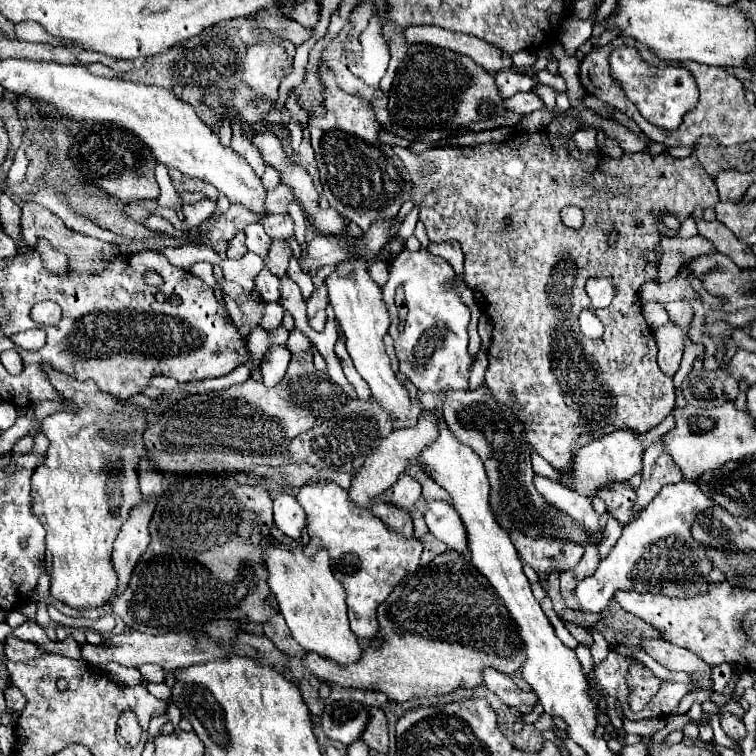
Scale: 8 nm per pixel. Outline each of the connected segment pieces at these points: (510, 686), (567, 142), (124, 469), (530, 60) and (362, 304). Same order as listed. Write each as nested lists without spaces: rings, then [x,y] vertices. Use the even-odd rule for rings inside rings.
[[[494,668],[482,670],[482,680],[484,680],[484,686],[486,686],[490,692],[494,692],[506,706],[514,706],[514,708],[518,708],[522,714],[532,712],[534,704],[538,702],[536,694],[520,690],[506,674],[496,672]]]
[[[514,134],[510,136],[506,142],[492,142],[492,144],[480,144],[480,146],[440,146],[440,148],[430,148],[422,154],[416,154],[408,148],[402,146],[394,146],[392,148],[396,152],[396,156],[404,162],[410,178],[412,178],[412,192],[438,192],[438,202],[434,206],[420,206],[420,220],[426,226],[428,238],[432,242],[444,242],[444,240],[456,240],[462,244],[462,252],[466,256],[464,260],[464,278],[468,288],[474,292],[476,302],[480,306],[482,312],[486,312],[494,324],[494,338],[492,338],[492,346],[488,350],[488,370],[486,370],[486,386],[492,390],[494,398],[498,398],[498,402],[506,404],[508,408],[512,408],[516,412],[516,416],[524,422],[526,428],[526,436],[528,436],[528,444],[538,450],[538,454],[542,458],[546,458],[556,470],[566,470],[570,466],[570,460],[574,456],[574,450],[588,444],[590,442],[590,434],[596,434],[598,438],[604,434],[610,434],[614,430],[636,430],[640,434],[650,432],[652,428],[656,428],[674,408],[674,382],[670,376],[666,376],[658,362],[656,362],[656,340],[654,334],[650,332],[642,310],[640,310],[640,298],[638,298],[638,288],[644,282],[650,282],[656,278],[656,246],[660,244],[660,232],[656,226],[656,218],[660,218],[660,210],[668,210],[670,214],[674,214],[680,222],[684,218],[688,218],[694,210],[694,206],[702,206],[702,208],[712,208],[718,204],[718,190],[714,180],[706,174],[706,170],[702,168],[702,164],[698,162],[698,158],[694,154],[686,156],[686,158],[672,158],[670,154],[658,154],[658,156],[650,156],[648,152],[638,152],[638,154],[622,154],[622,158],[614,160],[610,156],[602,156],[602,154],[580,154],[578,148],[574,146],[572,136],[548,136],[548,134]],[[422,164],[436,164],[436,172],[432,176],[424,176],[420,174],[420,166]],[[568,204],[576,204],[584,210],[584,224],[580,230],[568,228],[562,224],[560,220],[560,210]],[[636,222],[642,222],[642,226],[636,226]],[[612,230],[618,230],[618,240],[610,246],[608,244],[608,234]],[[646,250],[652,250],[652,256],[648,260],[642,260],[642,256],[646,254]],[[586,278],[606,278],[614,284],[616,294],[614,300],[608,308],[600,308],[596,310],[596,316],[600,318],[600,322],[604,324],[604,334],[602,338],[586,338],[580,330],[578,330],[578,314],[584,308],[590,308],[590,298],[584,290],[586,286]],[[510,394],[516,394],[516,404],[512,404]]]
[[[46,366],[46,372],[50,374],[50,380],[52,380],[52,386],[64,396],[64,404],[76,404],[80,410],[78,412],[56,412],[48,418],[42,420],[42,432],[48,436],[50,440],[50,448],[46,452],[46,460],[36,468],[36,472],[32,474],[32,494],[34,494],[34,500],[32,500],[32,510],[34,514],[40,518],[42,526],[46,528],[46,572],[50,576],[50,596],[54,600],[60,600],[64,604],[68,604],[70,608],[74,610],[86,610],[86,608],[102,608],[110,602],[110,596],[114,594],[116,586],[118,586],[118,574],[114,574],[114,566],[112,566],[112,544],[114,544],[114,538],[120,530],[120,526],[124,524],[124,520],[128,518],[128,512],[130,508],[134,508],[140,500],[142,500],[142,494],[140,494],[140,488],[138,488],[138,460],[146,454],[144,452],[144,442],[142,442],[142,434],[146,430],[146,420],[144,420],[144,408],[142,406],[136,406],[136,404],[126,404],[118,398],[110,398],[110,394],[102,394],[94,382],[78,382],[62,372],[56,372],[56,370],[50,370],[50,366]]]
[[[522,50],[512,54],[512,64],[514,66],[532,66],[536,62],[536,54],[532,50]]]
[[[350,260],[346,264],[338,264],[338,270],[326,278],[326,284],[330,304],[334,306],[338,324],[346,336],[348,354],[352,356],[358,374],[368,382],[374,400],[392,416],[392,430],[404,430],[406,426],[414,426],[414,422],[418,422],[426,408],[422,408],[418,398],[410,396],[408,388],[396,378],[396,374],[390,368],[390,358],[382,342],[390,326],[390,316],[382,300],[382,290],[366,272],[366,262]]]

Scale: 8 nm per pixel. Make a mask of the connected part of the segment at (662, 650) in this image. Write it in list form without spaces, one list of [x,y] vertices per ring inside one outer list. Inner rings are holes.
[[[644,638],[642,648],[648,650],[650,656],[658,664],[666,666],[668,670],[700,674],[700,678],[702,678],[700,686],[702,688],[712,688],[712,678],[710,678],[712,666],[706,664],[702,658],[698,658],[694,652],[690,652],[686,648],[680,648],[680,646],[674,646],[672,642],[666,642],[662,638]]]

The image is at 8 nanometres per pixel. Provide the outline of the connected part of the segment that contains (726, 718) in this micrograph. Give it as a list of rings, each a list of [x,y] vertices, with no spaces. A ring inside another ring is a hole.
[[[720,714],[720,724],[722,724],[722,730],[726,732],[726,736],[734,742],[742,742],[746,738],[746,728],[742,724],[740,718],[736,718],[734,714]]]

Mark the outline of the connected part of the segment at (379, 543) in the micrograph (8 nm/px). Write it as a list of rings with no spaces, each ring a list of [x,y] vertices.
[[[308,484],[296,492],[298,504],[308,516],[308,534],[312,538],[306,548],[308,554],[320,546],[330,552],[330,570],[334,578],[344,586],[348,598],[348,618],[350,630],[360,638],[374,638],[376,608],[388,594],[398,586],[398,582],[414,572],[420,564],[422,544],[416,538],[406,538],[376,518],[368,508],[354,506],[346,490],[336,484]]]

